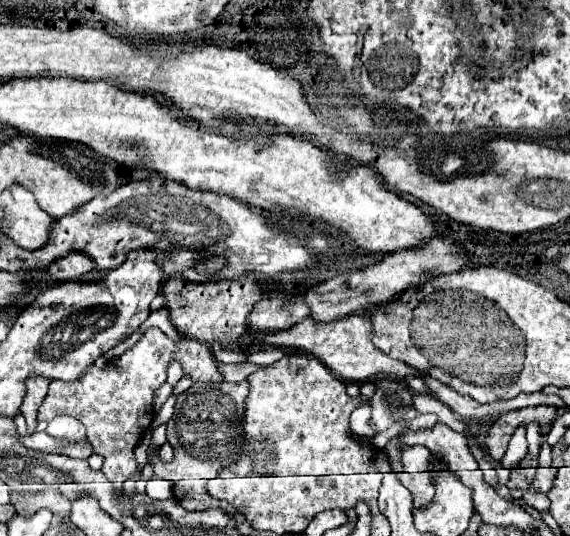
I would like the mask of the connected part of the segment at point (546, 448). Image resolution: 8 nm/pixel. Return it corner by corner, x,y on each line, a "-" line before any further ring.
547,435
543,437
544,443
539,454
539,467
551,467
552,465
552,448
547,443

